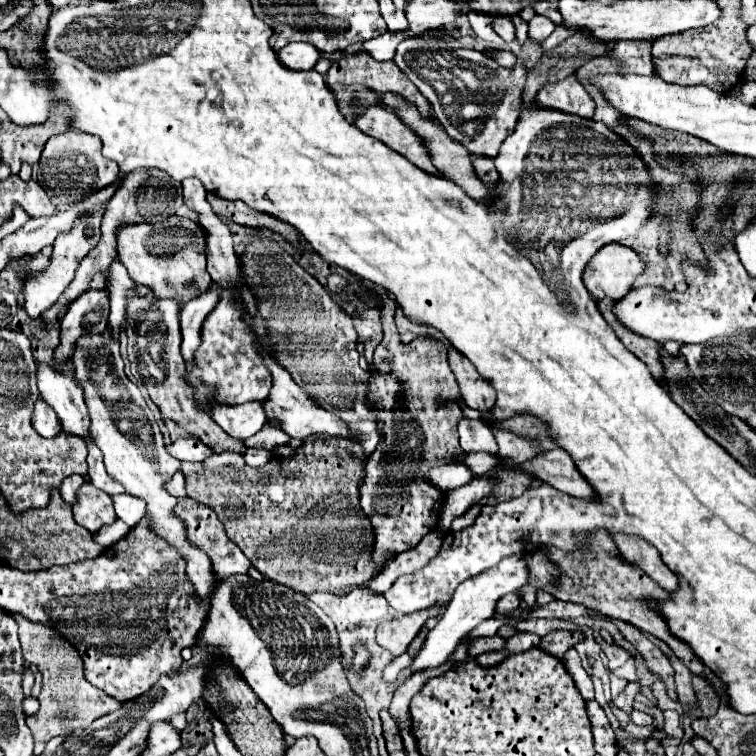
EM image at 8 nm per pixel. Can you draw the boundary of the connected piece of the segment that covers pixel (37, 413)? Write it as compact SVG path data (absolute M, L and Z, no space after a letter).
M38 400L34 406L34 414L32 414L32 426L34 430L44 436L44 438L54 438L58 434L62 434L60 430L60 420L56 418L56 412L44 402Z

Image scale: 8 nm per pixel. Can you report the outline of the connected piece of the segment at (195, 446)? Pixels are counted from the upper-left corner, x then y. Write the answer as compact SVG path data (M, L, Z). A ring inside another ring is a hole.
M180 438L180 440L172 442L172 444L168 444L166 450L168 450L168 454L172 454L180 462L202 462L208 456L214 454L198 438Z

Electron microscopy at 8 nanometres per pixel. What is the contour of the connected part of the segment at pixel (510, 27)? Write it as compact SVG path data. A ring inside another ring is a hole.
M497 16L492 22L492 28L506 42L516 37L514 25L508 16Z

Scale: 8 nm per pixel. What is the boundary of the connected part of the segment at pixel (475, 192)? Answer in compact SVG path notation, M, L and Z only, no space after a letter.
M384 94L382 102L384 102L384 106L392 108L404 124L408 124L412 130L416 130L416 134L420 134L420 138L422 138L422 140L426 142L426 146L430 148L432 162L436 164L436 168L440 170L440 174L442 174L444 178L456 182L468 196L472 196L472 198L478 200L478 202L488 202L488 200L490 200L490 196L496 192L496 186L484 186L484 184L476 178L474 168L472 168L474 156L470 156L470 154L464 150L464 146L460 146L458 142L454 142L454 140L442 130L440 124L436 124L432 118L420 118L418 108L412 106L412 104L408 104L408 102L406 102L402 96L398 96L398 94Z

